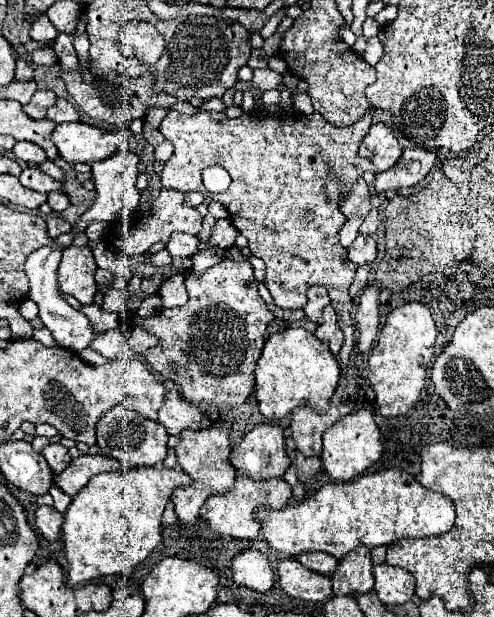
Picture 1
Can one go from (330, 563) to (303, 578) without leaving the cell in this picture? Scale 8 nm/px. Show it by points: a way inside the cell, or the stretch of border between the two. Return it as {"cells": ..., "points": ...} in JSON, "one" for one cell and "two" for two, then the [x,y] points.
{"cells":"two","points":[[296,558],[296,561],[299,561],[306,569],[310,569],[310,571],[313,571],[314,573],[319,573],[320,575],[331,578]]}

